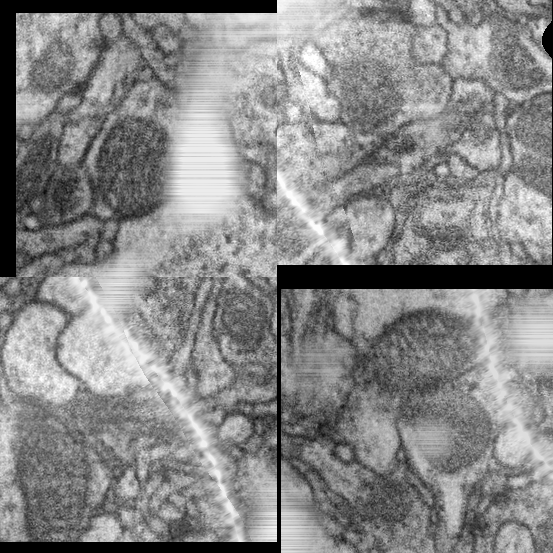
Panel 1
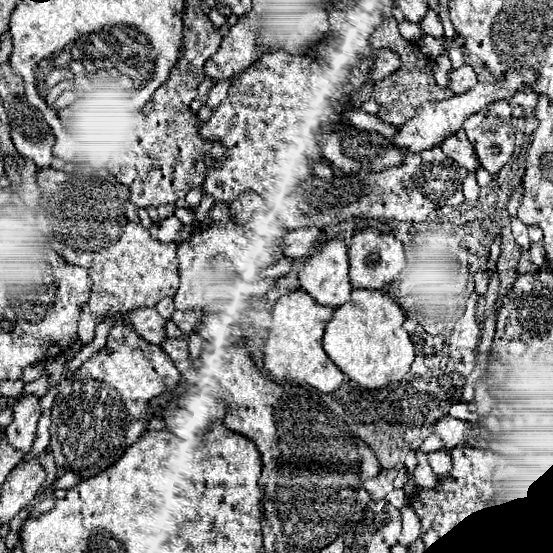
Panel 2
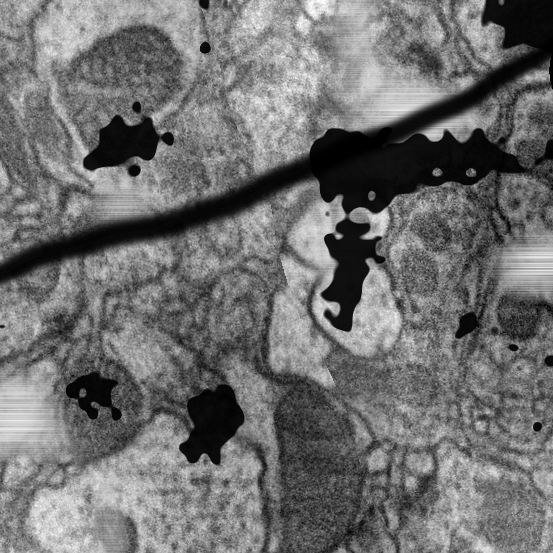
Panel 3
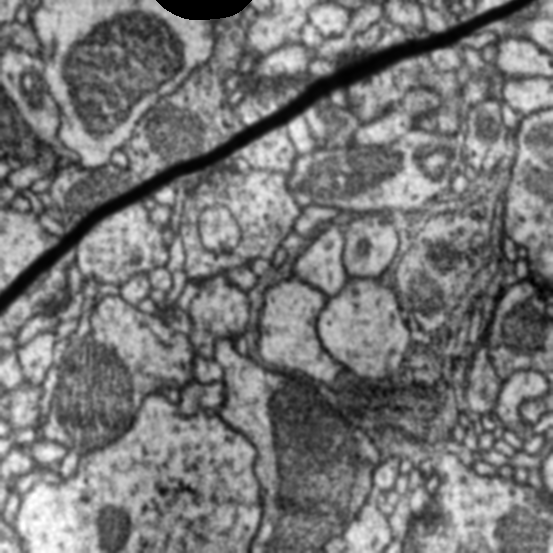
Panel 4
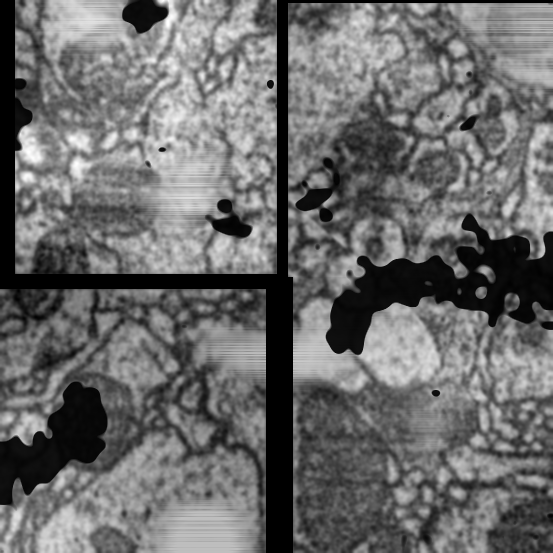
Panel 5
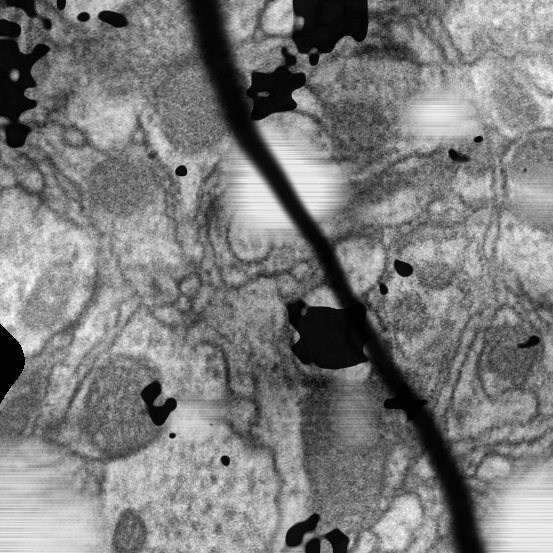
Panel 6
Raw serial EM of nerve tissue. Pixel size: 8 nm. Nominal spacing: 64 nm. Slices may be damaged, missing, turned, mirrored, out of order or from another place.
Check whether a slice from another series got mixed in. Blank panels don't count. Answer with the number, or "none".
none

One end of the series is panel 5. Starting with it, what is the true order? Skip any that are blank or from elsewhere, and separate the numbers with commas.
5, 2, 3, 4, 6, 1

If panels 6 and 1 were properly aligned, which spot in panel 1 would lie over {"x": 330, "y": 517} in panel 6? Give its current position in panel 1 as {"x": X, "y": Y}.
{"x": 39, "y": 534}

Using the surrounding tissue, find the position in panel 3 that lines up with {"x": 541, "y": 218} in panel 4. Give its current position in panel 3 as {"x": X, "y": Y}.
{"x": 535, "y": 200}

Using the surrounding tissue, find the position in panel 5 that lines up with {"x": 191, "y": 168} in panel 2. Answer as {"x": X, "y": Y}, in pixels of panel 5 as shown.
{"x": 224, "y": 154}

